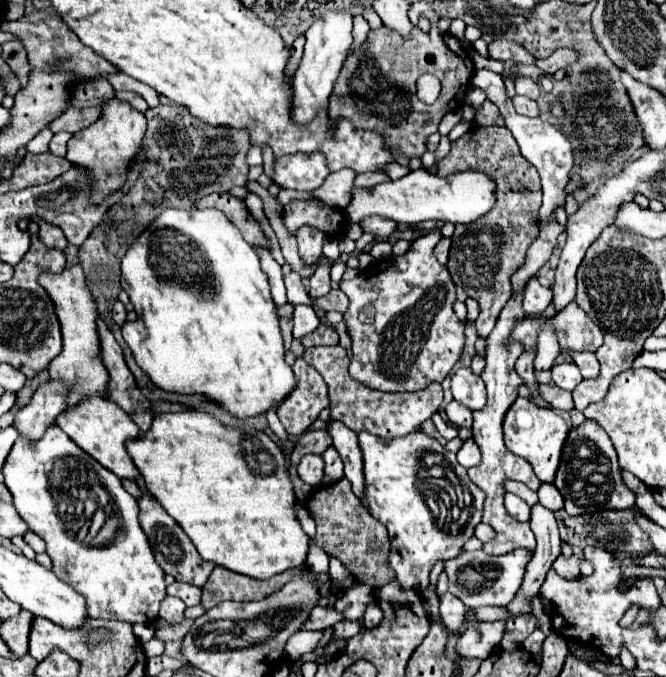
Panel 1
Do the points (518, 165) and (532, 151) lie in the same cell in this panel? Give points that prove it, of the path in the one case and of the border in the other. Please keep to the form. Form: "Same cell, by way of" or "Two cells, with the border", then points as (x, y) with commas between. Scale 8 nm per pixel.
Two cells, with the border (505, 126), (519, 144), (523, 157), (530, 161), (539, 172), (543, 200), (542, 207), (540, 208), (540, 217), (538, 218), (540, 222)

